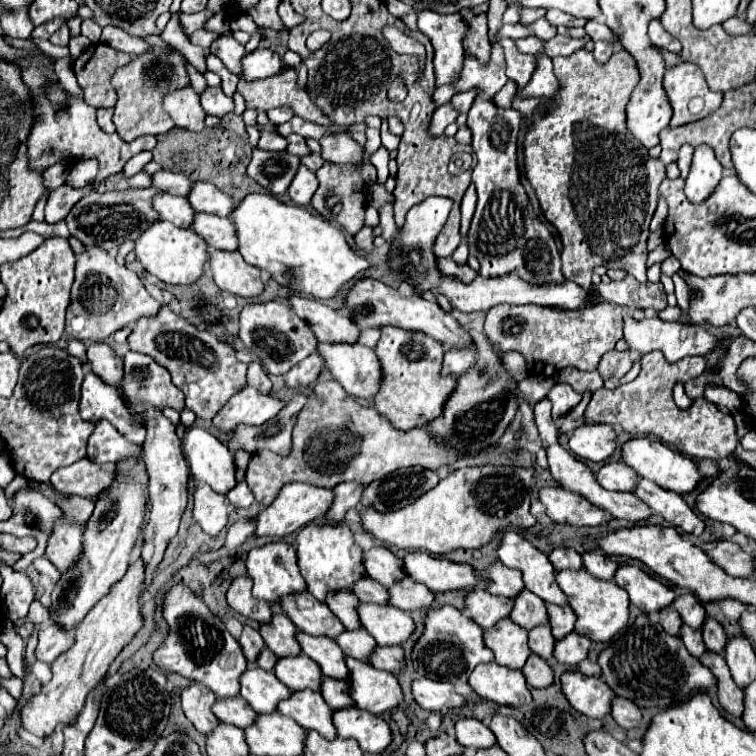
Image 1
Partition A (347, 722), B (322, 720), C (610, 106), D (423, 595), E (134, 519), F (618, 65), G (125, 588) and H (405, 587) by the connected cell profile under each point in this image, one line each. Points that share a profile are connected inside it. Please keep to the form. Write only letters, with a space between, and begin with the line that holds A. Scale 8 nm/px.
A
B
C F
D H
E
G

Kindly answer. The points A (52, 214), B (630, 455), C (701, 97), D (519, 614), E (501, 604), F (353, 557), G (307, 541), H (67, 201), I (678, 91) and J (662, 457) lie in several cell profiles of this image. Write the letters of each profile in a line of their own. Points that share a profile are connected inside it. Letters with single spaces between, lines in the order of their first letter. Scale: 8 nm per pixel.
A H
B J
C I
D
E
F G

